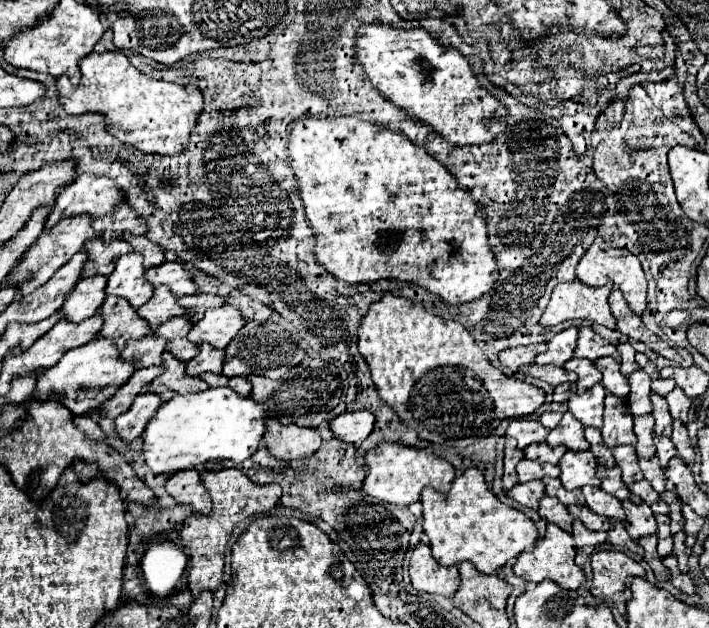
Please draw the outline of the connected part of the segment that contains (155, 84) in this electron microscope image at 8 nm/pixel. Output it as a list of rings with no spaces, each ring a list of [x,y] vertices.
[[[120,51],[86,55],[82,59],[80,83],[60,83],[58,79],[58,95],[66,113],[102,113],[110,135],[144,153],[158,155],[182,153],[204,103],[196,85],[178,85],[152,79],[138,71]]]

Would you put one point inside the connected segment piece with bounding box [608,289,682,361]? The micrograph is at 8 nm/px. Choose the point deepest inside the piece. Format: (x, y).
(629, 324)

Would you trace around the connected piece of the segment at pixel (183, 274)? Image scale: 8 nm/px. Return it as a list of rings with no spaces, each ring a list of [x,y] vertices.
[[[162,263],[160,267],[152,267],[146,271],[146,279],[152,285],[170,285],[174,295],[192,295],[198,291],[198,285],[190,277],[190,273],[182,267],[182,263]]]

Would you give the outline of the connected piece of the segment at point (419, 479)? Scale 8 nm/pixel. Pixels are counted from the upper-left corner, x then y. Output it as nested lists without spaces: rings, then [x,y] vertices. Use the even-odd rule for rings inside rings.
[[[380,441],[374,449],[366,453],[366,479],[364,491],[380,501],[394,503],[394,505],[410,505],[420,499],[424,487],[434,487],[440,493],[450,491],[454,481],[454,467],[446,459],[426,453],[424,449],[408,447],[400,441]]]

